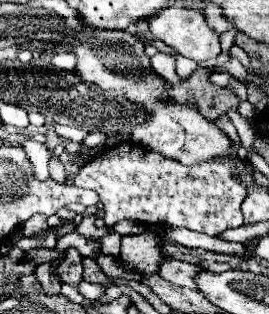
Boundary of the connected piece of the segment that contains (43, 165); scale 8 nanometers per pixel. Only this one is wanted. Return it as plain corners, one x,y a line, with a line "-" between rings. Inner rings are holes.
25,140
19,146
25,150
31,166
33,166
33,174
39,180
43,180
43,178
49,176
49,160
51,160
51,156
60,155
64,152
62,144
58,145
54,150
49,150
49,148
45,148
45,144
33,142
33,140

